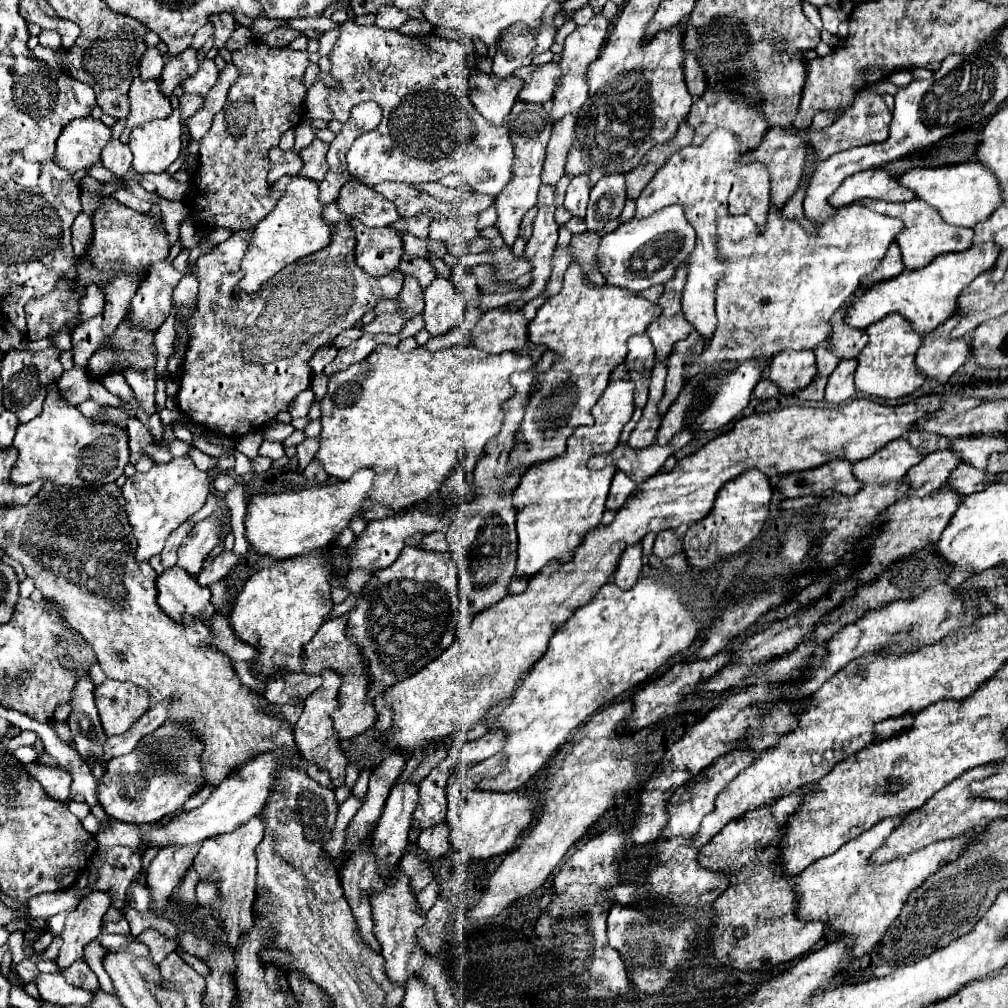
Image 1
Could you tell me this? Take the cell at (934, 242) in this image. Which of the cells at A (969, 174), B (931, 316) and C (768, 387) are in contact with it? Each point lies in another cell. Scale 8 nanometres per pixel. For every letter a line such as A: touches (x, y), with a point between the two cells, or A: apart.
A: touches (941, 215)
B: touches (937, 256)
C: apart

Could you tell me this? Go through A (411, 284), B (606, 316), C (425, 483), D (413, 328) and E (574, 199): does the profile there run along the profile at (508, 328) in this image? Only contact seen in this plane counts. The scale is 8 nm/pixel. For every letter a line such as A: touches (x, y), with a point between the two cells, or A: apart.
A: apart
B: touches (527, 331)
C: touches (491, 352)
D: apart
E: apart

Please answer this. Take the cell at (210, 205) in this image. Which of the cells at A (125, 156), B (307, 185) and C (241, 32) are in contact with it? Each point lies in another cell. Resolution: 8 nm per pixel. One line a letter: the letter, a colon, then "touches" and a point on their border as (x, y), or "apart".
A: apart
B: touches (271, 210)
C: touches (243, 47)

